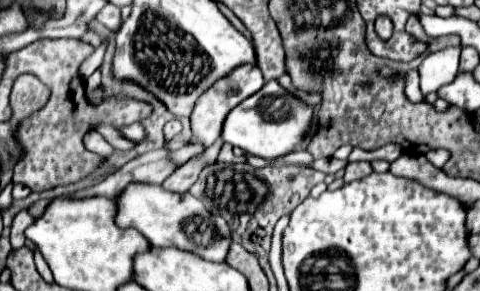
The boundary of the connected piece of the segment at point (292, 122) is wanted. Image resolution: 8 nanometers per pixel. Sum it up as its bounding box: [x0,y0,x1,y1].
[222,81,314,159]

